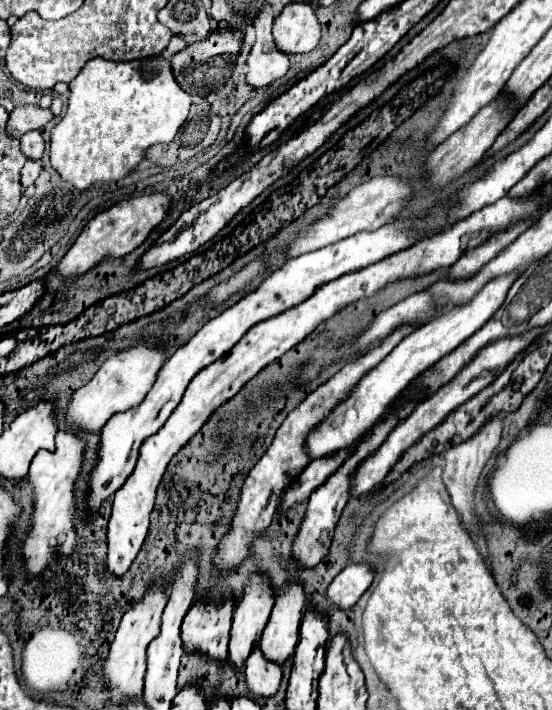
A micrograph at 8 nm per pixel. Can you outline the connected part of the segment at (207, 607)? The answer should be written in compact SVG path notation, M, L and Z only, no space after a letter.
M226 601L220 607L212 603L192 605L182 623L184 651L188 655L204 655L212 661L226 661L232 613L232 601Z

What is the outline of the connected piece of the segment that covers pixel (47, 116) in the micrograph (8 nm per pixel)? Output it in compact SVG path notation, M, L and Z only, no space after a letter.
M24 105L24 107L14 107L14 111L10 113L6 131L10 137L20 139L24 133L32 131L32 129L42 129L50 119L52 119L52 111L50 109L42 109L38 105Z

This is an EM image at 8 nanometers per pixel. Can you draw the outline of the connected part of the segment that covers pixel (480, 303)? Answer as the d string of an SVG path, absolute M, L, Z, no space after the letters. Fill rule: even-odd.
M510 273L506 277L496 277L468 305L452 307L438 319L414 329L408 337L404 337L392 349L392 353L388 353L374 369L370 369L370 373L366 373L356 383L356 387L342 401L338 401L338 405L328 413L328 417L324 417L324 421L320 421L308 433L308 437L306 437L308 457L318 459L318 457L330 455L332 451L338 451L340 447L348 447L364 431L368 431L380 419L380 415L384 415L390 401L400 395L400 391L408 385L408 381L412 381L424 369L432 367L432 363L436 363L446 353L456 349L462 341L466 341L468 335L478 331L488 321L488 317L492 317L498 311L498 307L506 299L506 293L508 293L510 285L514 283L514 279L516 279L516 273Z

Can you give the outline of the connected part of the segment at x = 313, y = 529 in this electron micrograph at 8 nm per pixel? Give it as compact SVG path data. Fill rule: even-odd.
M410 401L408 405L400 405L400 407L396 409L396 413L392 413L392 417L388 415L386 421L378 423L376 427L372 427L372 431L370 431L370 433L366 435L366 439L354 449L354 453L350 455L350 459L344 461L344 465L336 471L336 475L330 475L330 477L310 495L306 515L304 515L304 519L302 519L302 523L300 523L300 529L298 529L296 537L294 537L294 543L292 543L292 561L294 561L294 565L306 565L306 569L314 569L314 567L324 559L324 555L328 553L332 535L334 535L334 527L336 527L336 523L338 523L338 519L340 519L340 513L342 513L346 501L350 499L350 493L348 493L350 475L354 473L354 469L358 467L358 463L360 463L362 459L366 459L374 449L378 449L378 445L386 439L386 435L392 431L392 427L394 427L400 419L404 419L404 417L414 409L414 405L416 405L416 401Z

